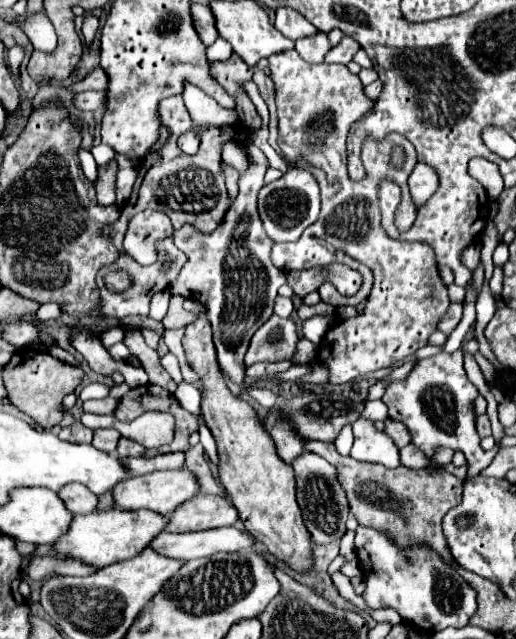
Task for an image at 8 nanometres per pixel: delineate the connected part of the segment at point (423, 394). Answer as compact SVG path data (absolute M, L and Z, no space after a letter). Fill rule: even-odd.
M473 336L463 344L461 350L453 354L437 354L425 360L417 360L417 366L405 380L393 382L385 390L383 402L389 406L389 418L399 420L407 426L411 434L411 444L419 448L429 460L435 456L435 448L453 448L457 452L463 452L467 458L467 478L475 478L491 464L499 447L495 446L490 452L485 452L479 446L473 412L473 400L479 392L465 374L463 350L475 354L479 350L477 338Z

